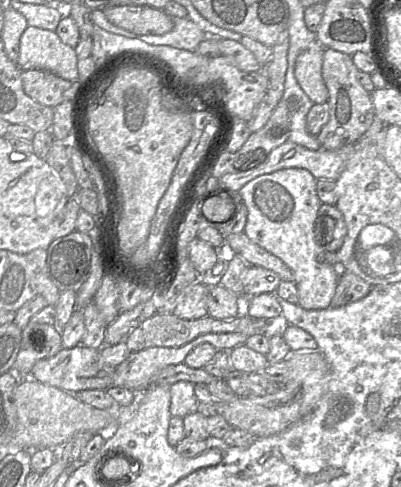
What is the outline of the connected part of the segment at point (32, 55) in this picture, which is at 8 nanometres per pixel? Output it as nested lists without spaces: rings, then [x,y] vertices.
[[[28,26],[20,39],[17,65],[21,70],[42,69],[69,80],[78,80],[78,57],[75,49],[63,43],[54,31]]]

